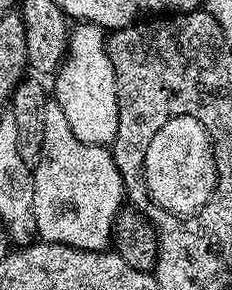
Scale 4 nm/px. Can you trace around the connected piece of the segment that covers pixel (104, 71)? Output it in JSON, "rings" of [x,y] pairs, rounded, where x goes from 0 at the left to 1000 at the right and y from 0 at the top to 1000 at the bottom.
{"rings":[[[332,79],[293,114],[293,190],[237,252],[241,331],[233,355],[267,366],[319,476],[362,497],[478,500],[509,448],[509,324],[500,259],[474,214],[453,100],[418,83]]]}

